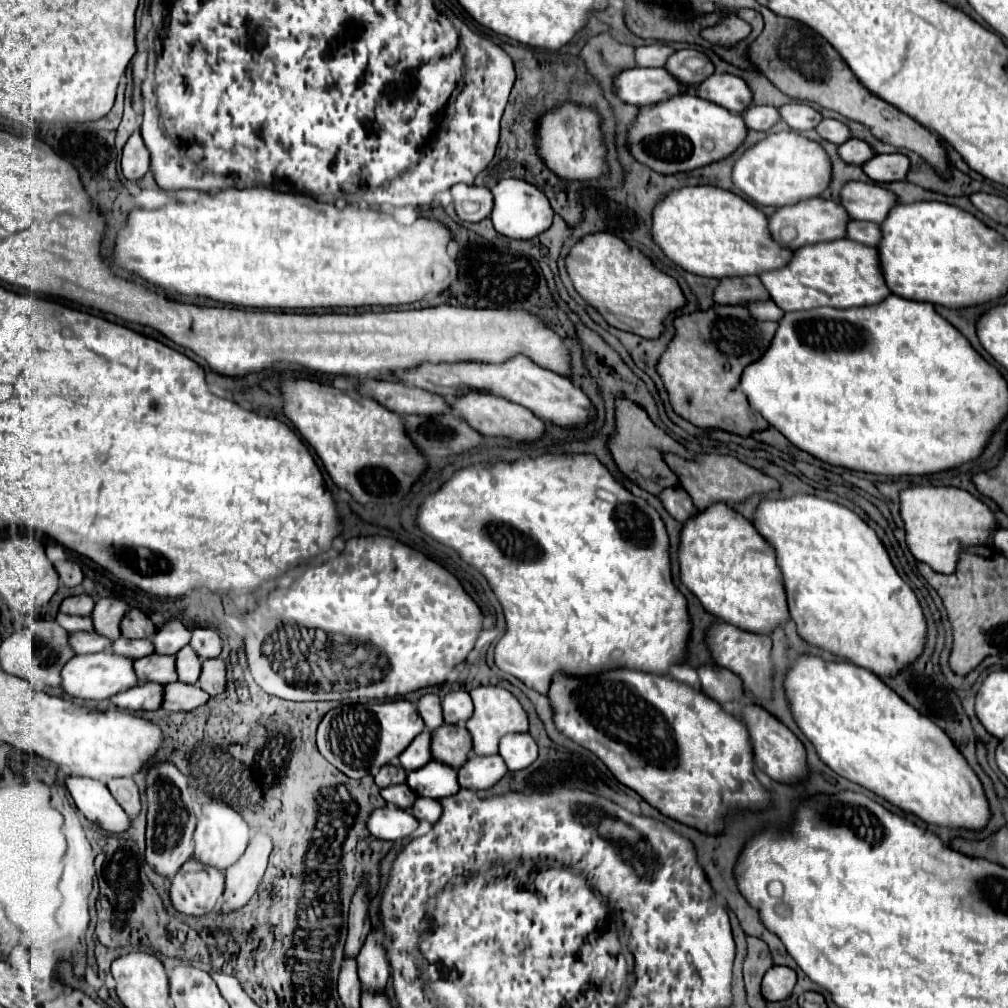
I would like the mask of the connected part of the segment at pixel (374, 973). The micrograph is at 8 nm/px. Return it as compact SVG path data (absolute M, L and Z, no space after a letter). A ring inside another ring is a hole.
M380 928L368 934L356 960L362 988L382 992L390 976L390 966L388 966L388 950L384 950L384 932Z

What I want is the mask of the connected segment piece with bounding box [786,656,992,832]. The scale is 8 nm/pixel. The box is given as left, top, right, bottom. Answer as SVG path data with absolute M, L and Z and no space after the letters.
M794 656L786 676L786 692L796 724L816 746L820 760L838 776L874 792L902 812L918 816L926 824L966 828L974 832L986 828L992 812L976 772L968 766L966 758L956 750L950 738L928 716L906 704L876 674L844 662L836 664L824 662L816 656Z

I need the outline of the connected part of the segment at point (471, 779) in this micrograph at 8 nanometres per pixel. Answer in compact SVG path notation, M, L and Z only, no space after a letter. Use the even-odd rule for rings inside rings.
M470 754L468 762L458 770L458 782L462 788L470 790L486 790L492 788L508 768L504 766L504 760L496 756L478 756Z

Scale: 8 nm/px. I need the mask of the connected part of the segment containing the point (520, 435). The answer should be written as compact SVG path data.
M472 392L468 396L458 398L456 402L452 402L452 408L456 412L462 414L464 420L468 420L468 424L478 430L480 434L486 436L504 436L504 438L512 438L516 442L536 442L544 436L546 428L544 422L540 418L536 418L530 410L526 410L524 406L518 406L514 402L508 402L504 398L492 396L492 394L484 394L484 392Z

